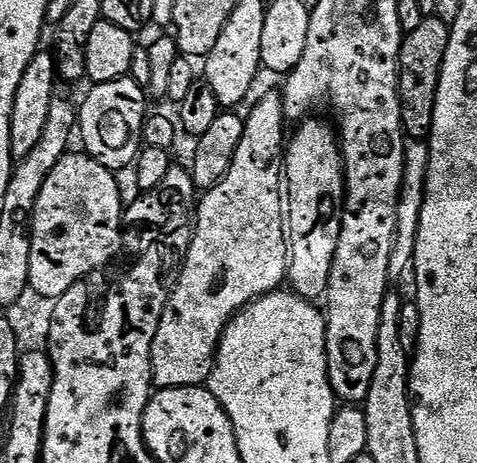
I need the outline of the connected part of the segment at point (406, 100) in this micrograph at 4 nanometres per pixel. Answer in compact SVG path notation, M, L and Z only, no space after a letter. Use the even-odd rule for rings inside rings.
M437 17L423 18L417 29L404 34L399 50L399 100L403 110L403 129L412 140L426 140L433 129L433 109L437 105L437 89L450 36L450 26Z

